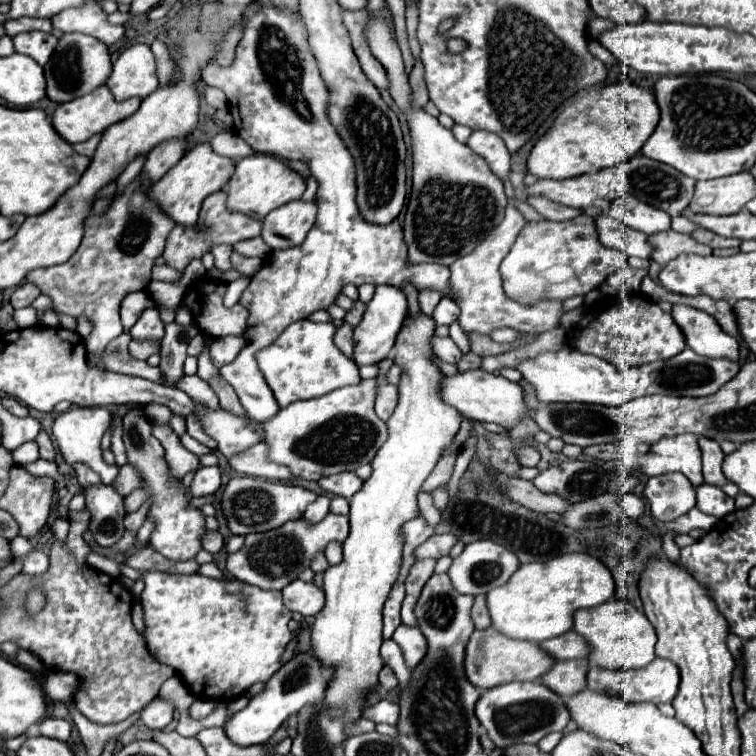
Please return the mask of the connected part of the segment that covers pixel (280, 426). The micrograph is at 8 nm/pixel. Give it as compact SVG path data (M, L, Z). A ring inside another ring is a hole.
M377 379L361 380L354 386L344 386L338 390L332 390L326 396L314 398L314 400L300 400L286 408L282 408L274 418L270 418L264 424L266 432L266 444L270 448L268 458L272 462L284 464L292 470L294 476L306 478L306 480L320 480L324 476L340 474L340 472L354 472L356 468L370 464L380 446L388 438L388 428L378 418L374 410L377 396Z

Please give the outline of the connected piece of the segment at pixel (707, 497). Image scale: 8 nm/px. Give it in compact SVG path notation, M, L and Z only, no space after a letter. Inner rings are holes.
M702 484L696 488L698 492L698 510L704 514L712 514L716 518L724 518L726 514L734 512L734 500L726 496L718 486L712 484Z

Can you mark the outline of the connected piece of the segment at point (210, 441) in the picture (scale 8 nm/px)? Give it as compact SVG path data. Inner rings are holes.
M191 414L186 418L186 429L187 433L194 438L194 440L198 440L200 444L204 444L204 446L208 446L208 448L216 448L218 444L214 442L214 438L210 438L204 430L202 430L202 422L198 419L198 414Z

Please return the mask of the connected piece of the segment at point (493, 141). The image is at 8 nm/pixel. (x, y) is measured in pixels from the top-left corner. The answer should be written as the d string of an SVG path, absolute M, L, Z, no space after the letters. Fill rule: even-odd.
M478 130L478 132L472 132L472 136L468 138L466 144L488 162L490 170L498 178L502 178L502 180L508 178L510 152L506 150L506 144L502 142L502 138L498 138L498 134L488 132L488 130Z

